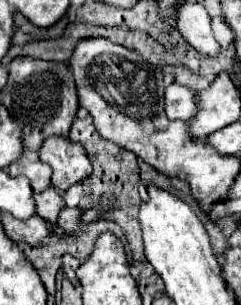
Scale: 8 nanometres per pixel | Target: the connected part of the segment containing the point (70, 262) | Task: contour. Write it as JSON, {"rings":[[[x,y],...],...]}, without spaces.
{"rings":[[[65,255],[65,257],[63,257],[63,271],[65,271],[65,275],[69,277],[69,281],[71,281],[75,287],[79,287],[79,279],[75,277],[77,267],[79,267],[79,261],[77,261],[75,257],[71,257],[71,255]]]}

